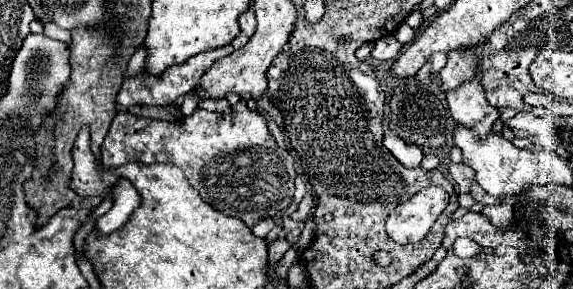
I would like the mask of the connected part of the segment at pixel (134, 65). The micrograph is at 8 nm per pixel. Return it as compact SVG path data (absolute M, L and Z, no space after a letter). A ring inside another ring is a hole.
M143 47L136 50L128 62L125 78L136 76L138 73L144 70L146 55L147 51Z

